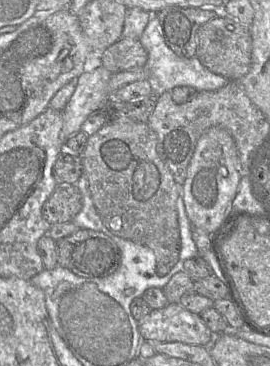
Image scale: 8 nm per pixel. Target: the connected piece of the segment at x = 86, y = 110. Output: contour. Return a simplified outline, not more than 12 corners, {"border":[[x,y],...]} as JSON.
{"border":[[82,73],[63,110],[61,141],[108,99],[112,73]]}

